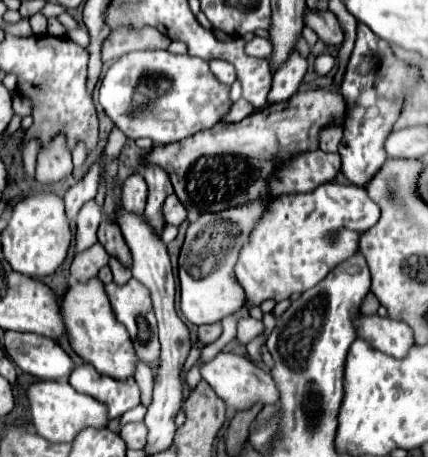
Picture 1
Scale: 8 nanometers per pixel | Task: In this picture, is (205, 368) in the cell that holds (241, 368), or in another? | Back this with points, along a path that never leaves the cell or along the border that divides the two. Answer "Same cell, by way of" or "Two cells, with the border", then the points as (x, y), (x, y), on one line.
Same cell, by way of (243, 372), (221, 378)

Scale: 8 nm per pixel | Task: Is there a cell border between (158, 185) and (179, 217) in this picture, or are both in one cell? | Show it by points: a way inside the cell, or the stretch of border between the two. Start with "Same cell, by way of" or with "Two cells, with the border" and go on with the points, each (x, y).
Two cells, with the border (166, 224), (164, 220), (162, 220), (161, 209), (163, 203), (165, 202), (165, 199), (167, 199), (169, 195), (174, 194)

